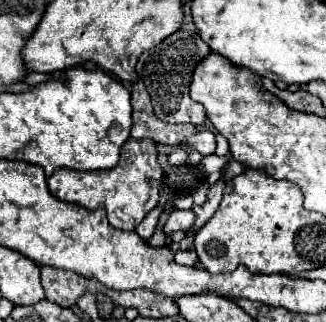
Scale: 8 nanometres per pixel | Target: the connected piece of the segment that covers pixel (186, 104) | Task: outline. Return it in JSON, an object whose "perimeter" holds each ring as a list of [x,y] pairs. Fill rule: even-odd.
{"perimeter":[[[180,28],[178,32],[170,34],[170,38],[162,40],[152,50],[142,52],[142,56],[138,58],[138,64],[136,64],[136,72],[144,80],[152,106],[154,106],[154,114],[160,120],[172,122],[172,124],[190,122],[194,126],[202,126],[206,122],[204,106],[194,102],[190,98],[188,90],[190,90],[190,82],[192,82],[192,72],[198,66],[198,60],[202,60],[208,52],[210,52],[210,48],[200,38],[200,34],[196,30],[186,30],[186,28]]]}

